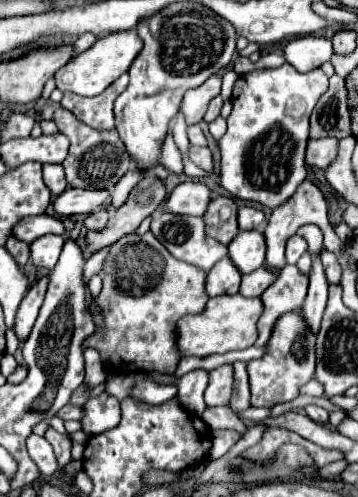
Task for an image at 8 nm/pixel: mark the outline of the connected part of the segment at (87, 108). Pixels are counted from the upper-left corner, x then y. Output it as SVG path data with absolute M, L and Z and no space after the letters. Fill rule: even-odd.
M123 74L113 82L113 88L107 88L105 94L99 94L95 98L79 98L75 94L63 94L61 106L73 112L81 122L85 122L95 130L111 130L115 128L113 102L127 88L127 84L129 84L129 76Z

